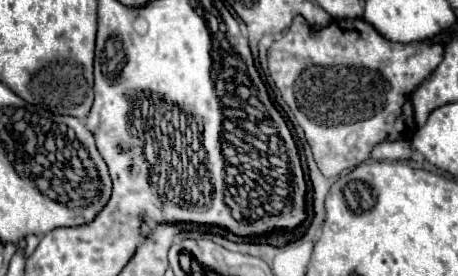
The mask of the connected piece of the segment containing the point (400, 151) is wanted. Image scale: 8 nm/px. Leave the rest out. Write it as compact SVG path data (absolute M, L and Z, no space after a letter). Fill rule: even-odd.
M399 140L399 142L381 142L377 144L371 152L373 160L409 160L413 154L413 148L407 140Z

